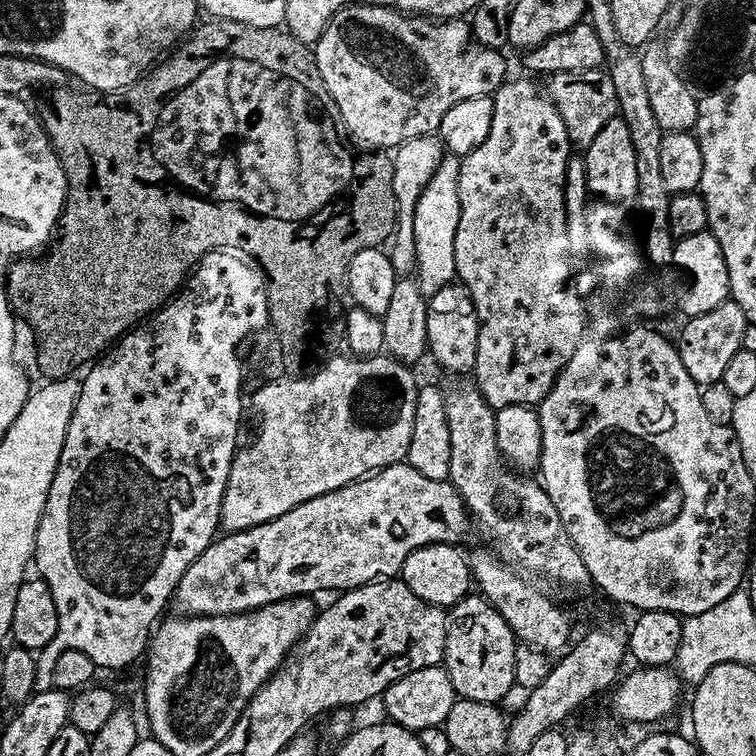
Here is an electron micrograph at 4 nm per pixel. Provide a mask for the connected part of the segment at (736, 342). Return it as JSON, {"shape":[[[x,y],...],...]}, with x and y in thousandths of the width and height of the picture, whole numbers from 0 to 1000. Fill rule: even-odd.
{"shape":[[[964,394],[944,405],[944,410],[909,419],[903,426],[906,429],[899,434],[899,446],[893,446],[892,454],[902,474],[902,484],[907,484],[907,495],[913,495],[913,500],[918,500],[918,505],[927,511],[951,508],[966,474],[979,464],[979,448],[991,429],[987,415],[981,415],[981,405]]]}

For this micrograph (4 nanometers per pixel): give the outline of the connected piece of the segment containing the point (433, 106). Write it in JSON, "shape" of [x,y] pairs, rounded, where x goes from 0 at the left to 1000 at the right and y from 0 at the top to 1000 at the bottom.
{"shape":[[[462,3],[440,19],[418,53],[418,95],[450,147],[447,159],[456,176],[460,173],[476,190],[522,198],[544,184],[573,179],[595,140],[616,130],[651,127],[673,104],[668,70],[639,61],[619,63],[626,53],[624,33],[614,24],[587,24],[578,29],[565,21],[495,8],[491,3]]]}

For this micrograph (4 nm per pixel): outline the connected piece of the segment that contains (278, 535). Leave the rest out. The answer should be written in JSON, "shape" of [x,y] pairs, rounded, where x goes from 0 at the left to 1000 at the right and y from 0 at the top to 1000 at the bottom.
{"shape":[[[537,611],[517,614],[503,620],[501,624],[492,626],[491,630],[481,630],[478,635],[463,638],[447,648],[437,648],[421,659],[410,659],[405,664],[389,669],[389,675],[378,675],[378,680],[362,685],[354,693],[343,693],[319,704],[304,704],[282,714],[278,722],[272,722],[272,728],[267,733],[262,733],[262,738],[257,738],[257,743],[251,743],[246,759],[241,759],[230,784],[230,799],[239,804],[234,804],[239,811],[249,815],[311,815],[315,810],[331,810],[336,804],[345,804],[369,794],[385,794],[389,788],[411,790],[413,783],[440,782],[439,784],[443,784],[446,780],[472,778],[480,772],[491,772],[493,767],[522,763],[528,758],[529,750],[537,743],[537,738],[558,722],[569,722],[570,720],[612,721],[612,714],[619,709],[619,688],[622,693],[619,671],[614,668],[612,659],[608,657],[597,635],[563,632],[558,627],[553,627],[553,622],[548,622],[548,616],[542,616]]]}

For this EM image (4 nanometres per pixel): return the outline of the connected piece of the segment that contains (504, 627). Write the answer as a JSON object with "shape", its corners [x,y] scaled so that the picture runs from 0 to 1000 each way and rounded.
{"shape":[[[635,786],[612,788],[603,799],[597,800],[593,810],[593,837],[590,839],[590,860],[585,882],[593,889],[595,902],[601,907],[604,922],[610,926],[643,929],[660,933],[661,925],[683,905],[683,858],[685,845],[676,828]]]}

